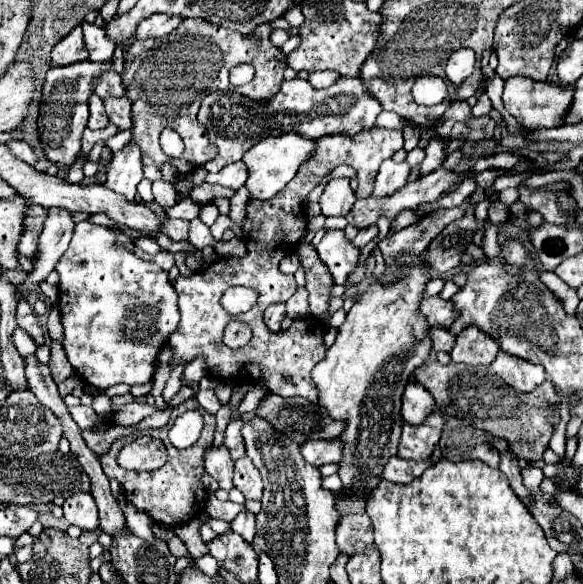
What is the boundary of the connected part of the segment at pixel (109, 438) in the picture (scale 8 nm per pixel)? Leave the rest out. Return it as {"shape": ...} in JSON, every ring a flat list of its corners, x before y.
{"shape":[[113,425,107,433,97,433,95,429,91,431,83,431,83,439,87,441,87,447,97,455,105,455,109,449,111,449,111,443,115,439,119,439,121,435,129,435,129,431,139,431,141,425,133,425,133,427,119,427,119,425]]}

